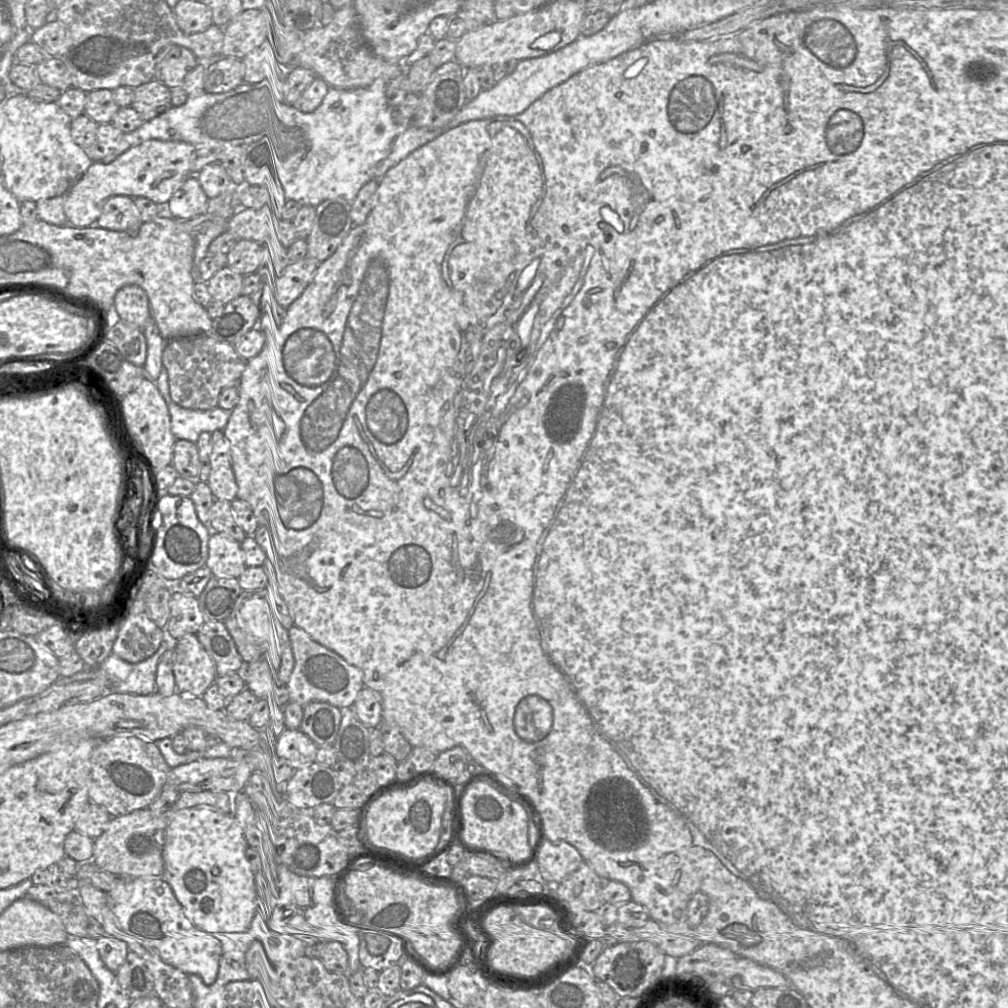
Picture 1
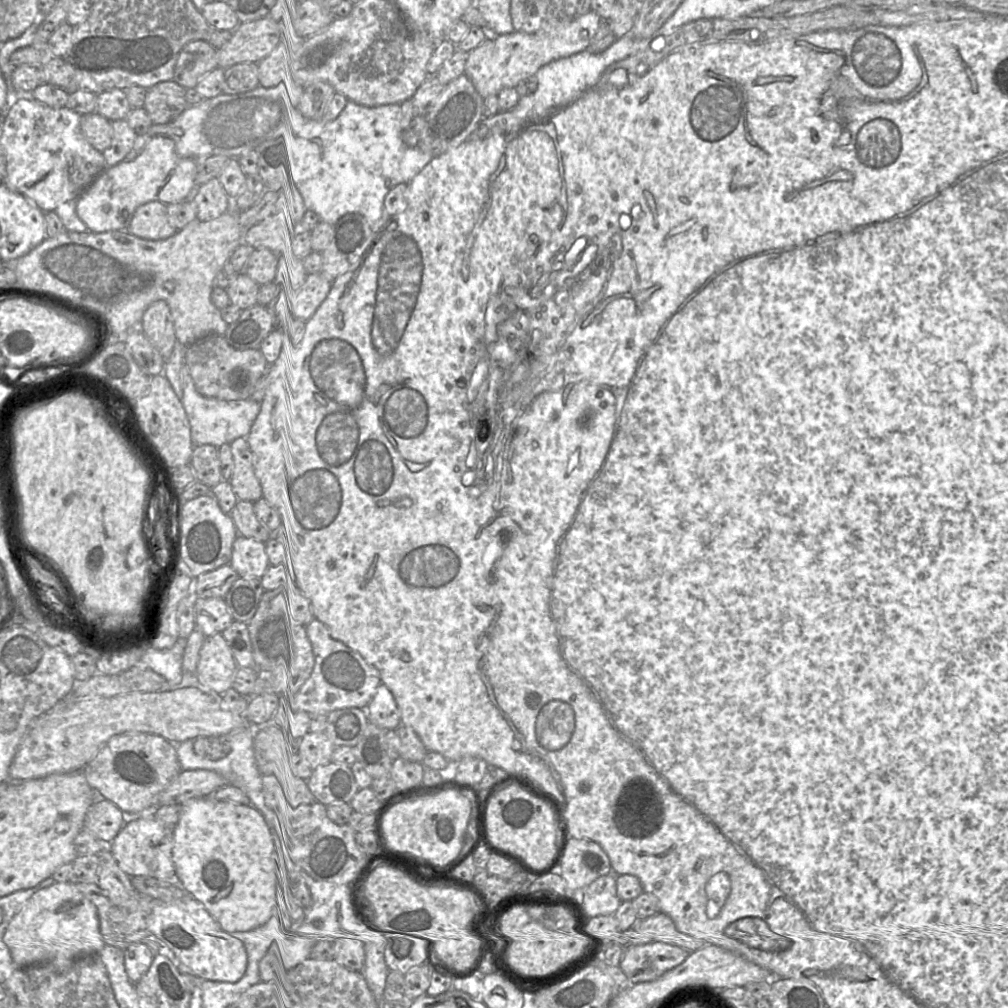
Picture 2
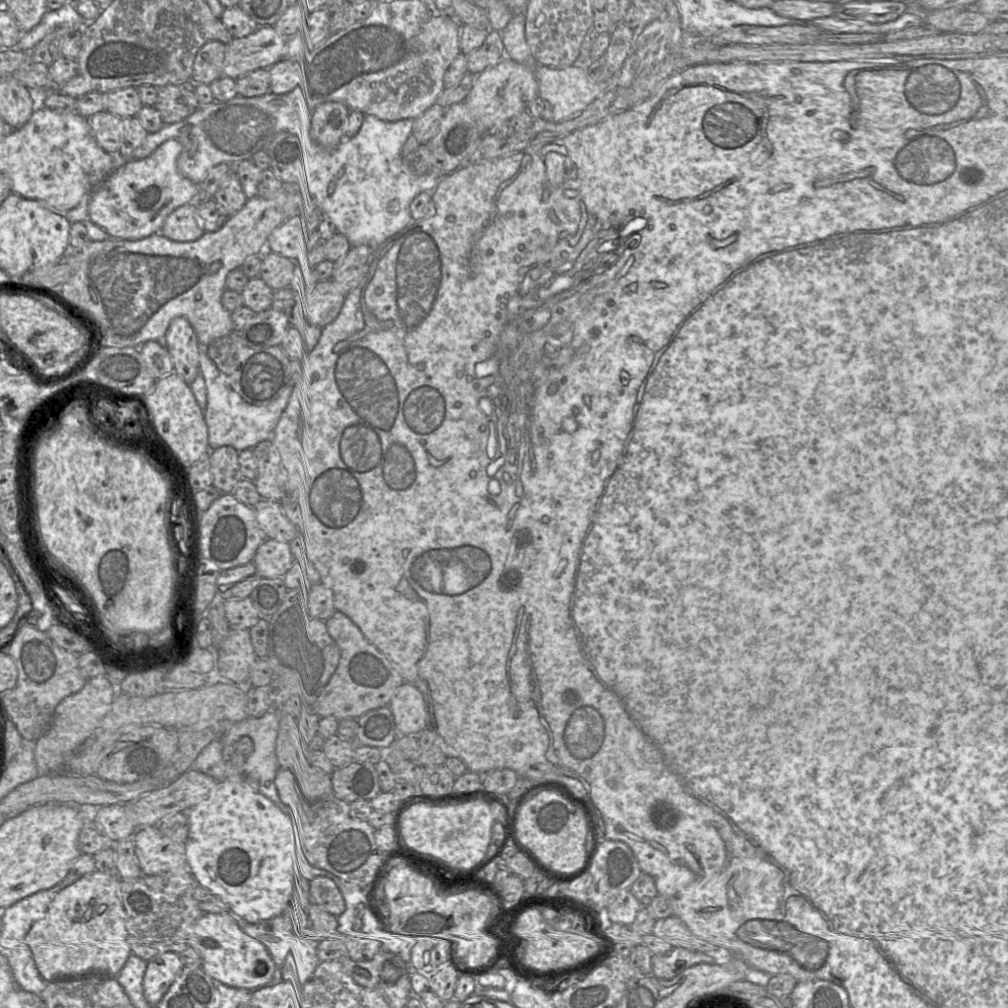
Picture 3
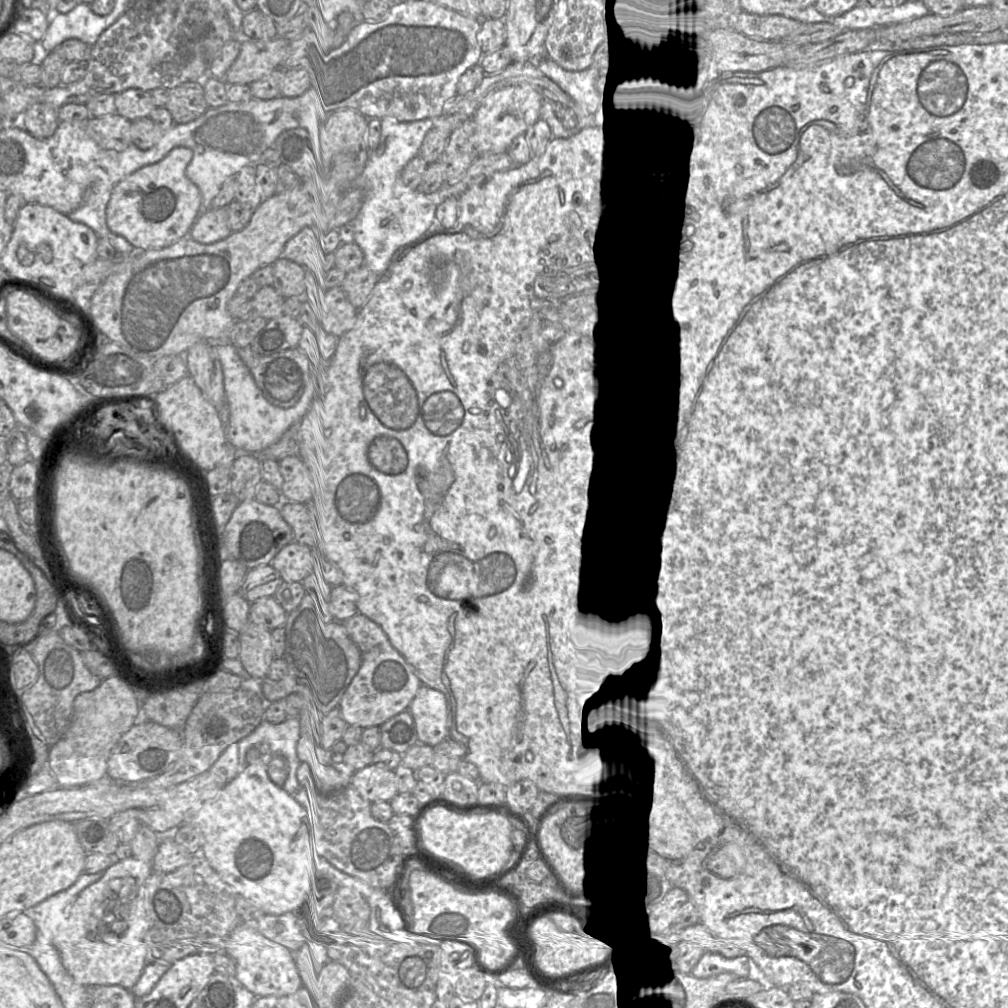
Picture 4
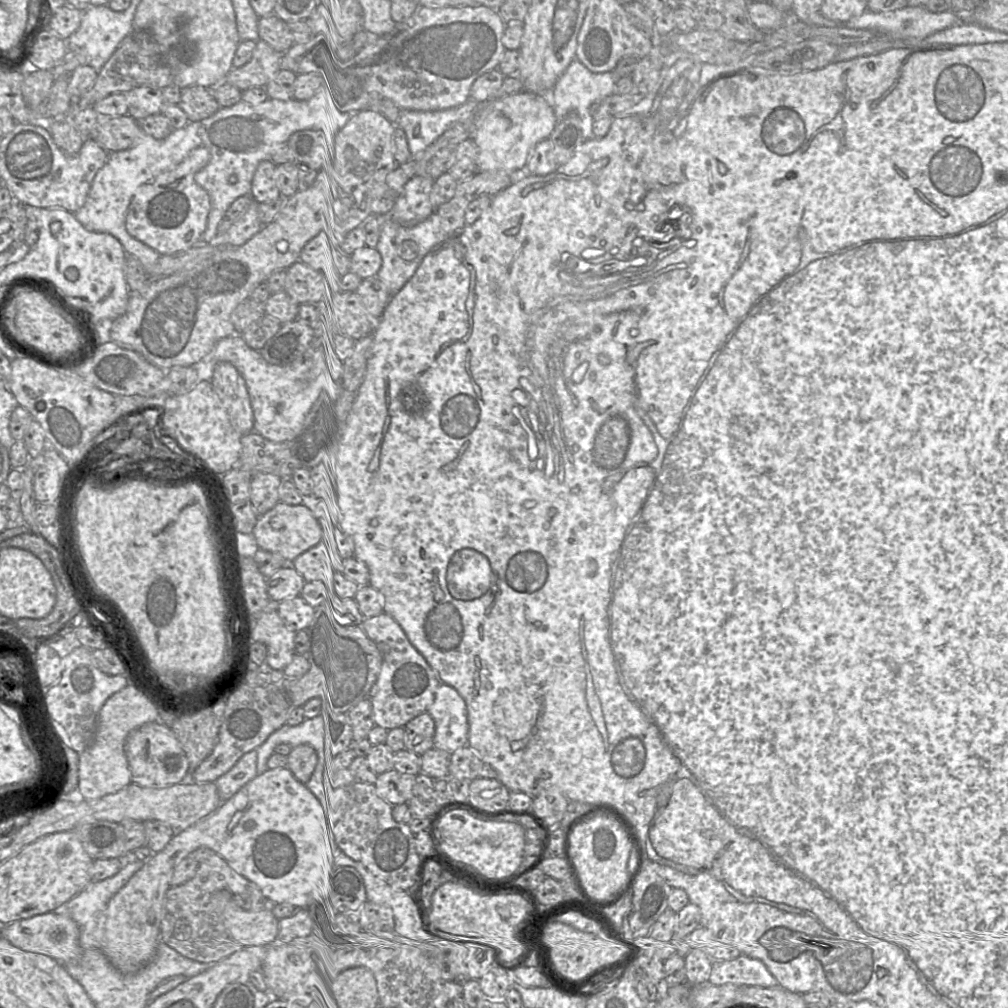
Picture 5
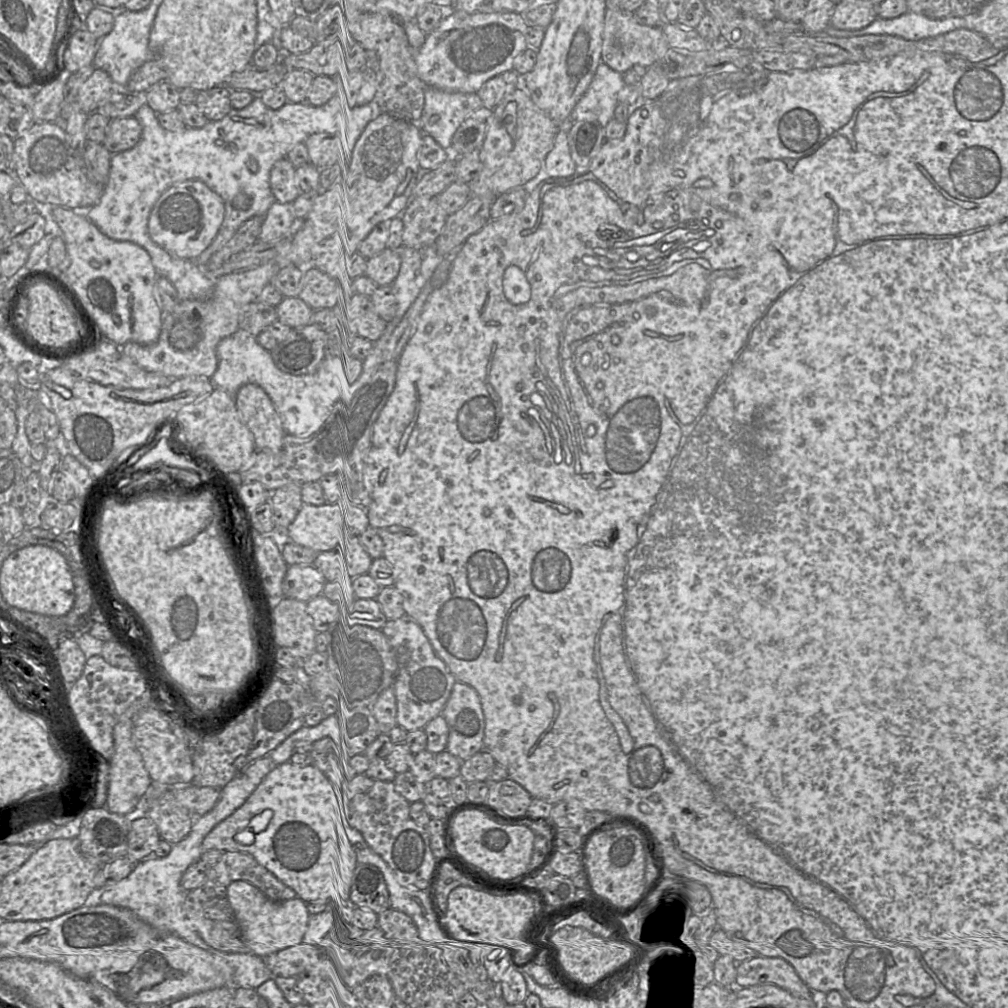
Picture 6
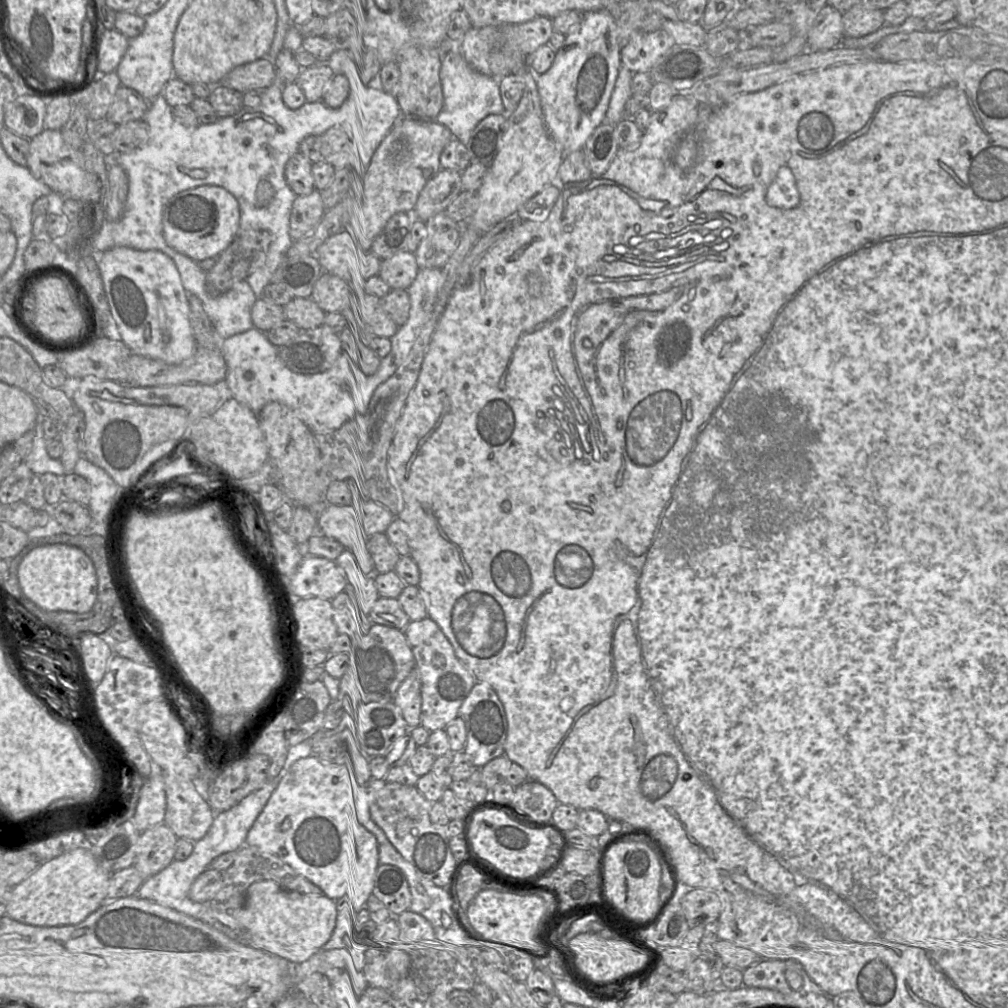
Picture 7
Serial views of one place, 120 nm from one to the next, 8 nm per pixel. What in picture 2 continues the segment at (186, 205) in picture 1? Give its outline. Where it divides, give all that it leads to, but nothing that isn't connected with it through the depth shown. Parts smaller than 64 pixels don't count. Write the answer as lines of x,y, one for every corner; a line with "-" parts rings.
213,178
197,187
196,194
190,202
196,208
197,219
211,220
229,211
231,200
220,181

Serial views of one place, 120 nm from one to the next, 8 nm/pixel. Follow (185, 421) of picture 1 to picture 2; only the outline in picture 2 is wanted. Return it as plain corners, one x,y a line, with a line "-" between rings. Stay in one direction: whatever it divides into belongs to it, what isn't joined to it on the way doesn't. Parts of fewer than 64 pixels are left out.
187,366
181,372
185,380
184,384
180,380
182,395
178,398
184,407
189,421
191,440
194,447
200,445
220,447
230,444
238,438
246,438
260,412
261,404
252,399
226,401
204,397
197,392
193,379
186,377
186,372
188,372

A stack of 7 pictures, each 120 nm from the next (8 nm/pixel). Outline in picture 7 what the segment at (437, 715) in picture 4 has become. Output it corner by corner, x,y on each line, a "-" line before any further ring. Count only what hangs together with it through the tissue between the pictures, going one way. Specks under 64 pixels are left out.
477,682
460,706
458,717
463,720
467,730
463,751
472,758
477,768
481,768
492,759
504,755
508,723
503,704
490,685

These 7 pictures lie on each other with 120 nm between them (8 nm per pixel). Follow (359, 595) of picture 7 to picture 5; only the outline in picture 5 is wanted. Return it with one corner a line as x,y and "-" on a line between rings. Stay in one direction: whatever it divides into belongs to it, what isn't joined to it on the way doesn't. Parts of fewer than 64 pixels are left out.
321,541
316,546
300,554
291,566
305,579
305,581
321,581
330,592
334,592
334,569
329,551

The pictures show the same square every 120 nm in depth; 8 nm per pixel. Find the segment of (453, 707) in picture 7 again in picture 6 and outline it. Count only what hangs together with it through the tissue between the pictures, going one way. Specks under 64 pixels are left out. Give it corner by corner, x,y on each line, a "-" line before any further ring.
408,617
388,620
381,631
387,637
398,662
398,671
392,683
397,706
397,726
406,731
423,729
441,714
456,679
414,620

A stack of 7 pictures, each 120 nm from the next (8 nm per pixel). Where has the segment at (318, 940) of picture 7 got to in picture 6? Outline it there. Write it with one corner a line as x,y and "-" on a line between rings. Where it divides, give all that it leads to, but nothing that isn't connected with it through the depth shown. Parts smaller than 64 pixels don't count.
243,881
232,882
227,898
239,924
240,935
250,952
266,957
288,947
303,943
310,914
307,903
299,898
282,902
268,899
259,889

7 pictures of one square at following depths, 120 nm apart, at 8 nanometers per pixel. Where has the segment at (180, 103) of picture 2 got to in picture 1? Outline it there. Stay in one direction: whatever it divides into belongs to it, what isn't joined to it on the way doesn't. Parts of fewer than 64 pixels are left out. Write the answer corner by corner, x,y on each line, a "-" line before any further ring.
152,80
134,87
131,107
137,111
143,121
155,118
171,106
171,89
162,82

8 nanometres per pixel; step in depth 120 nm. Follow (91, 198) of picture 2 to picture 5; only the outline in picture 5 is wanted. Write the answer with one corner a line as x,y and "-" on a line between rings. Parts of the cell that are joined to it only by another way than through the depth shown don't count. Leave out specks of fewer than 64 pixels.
205,148
191,150
173,169
141,185
129,204
125,227
127,232
159,254
177,254
197,245
206,229
210,198
194,180
194,174
207,162

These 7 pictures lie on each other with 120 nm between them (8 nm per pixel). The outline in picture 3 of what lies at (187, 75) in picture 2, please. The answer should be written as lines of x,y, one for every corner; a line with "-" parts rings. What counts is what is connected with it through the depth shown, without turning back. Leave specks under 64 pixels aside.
219,41
205,43
193,62
191,81
195,84
211,84
221,76
226,44

